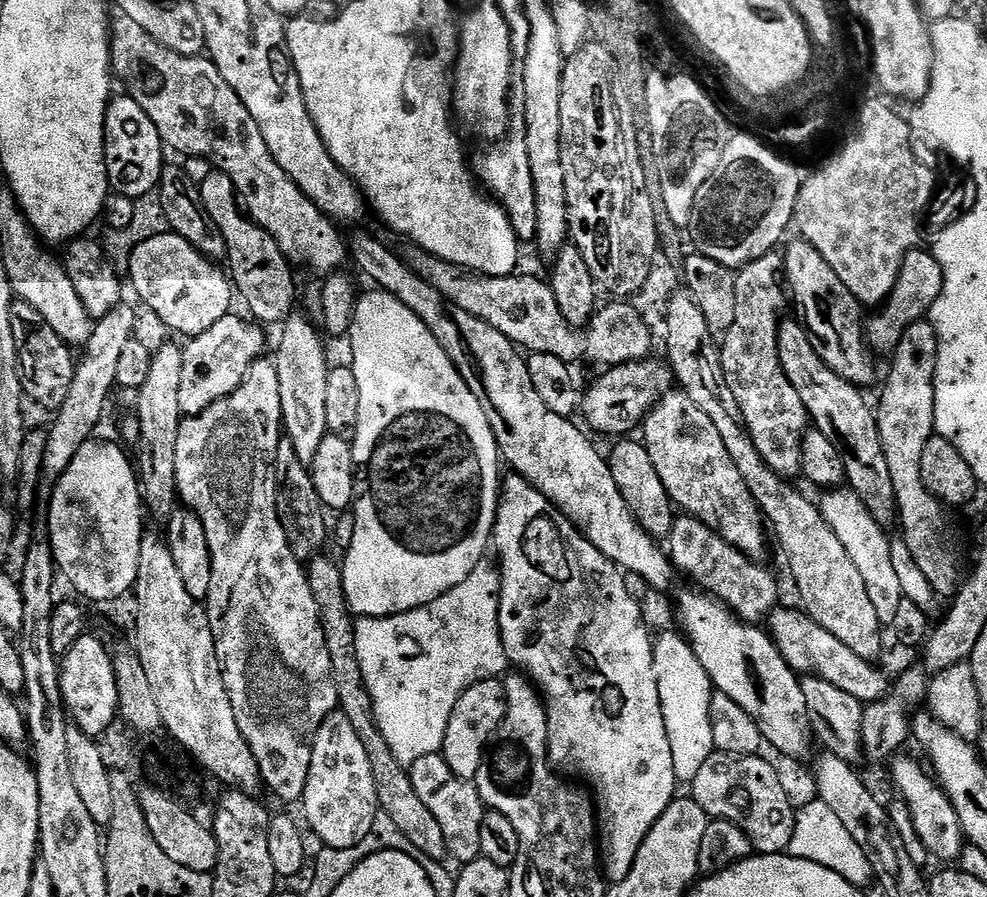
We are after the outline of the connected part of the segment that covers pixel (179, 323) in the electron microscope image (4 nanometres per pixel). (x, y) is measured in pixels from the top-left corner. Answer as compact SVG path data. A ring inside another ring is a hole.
M168 231L161 236L150 237L136 244L127 257L128 272L132 275L132 284L136 287L138 295L144 299L144 304L165 324L176 332L181 332L184 338L191 338L210 330L214 322L229 315L233 311L232 296L234 300L234 285L229 273L219 268L220 264L205 257L186 238Z

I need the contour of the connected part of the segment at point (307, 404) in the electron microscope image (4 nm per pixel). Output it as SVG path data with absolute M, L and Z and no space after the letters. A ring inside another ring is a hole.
M293 314L284 321L280 332L280 345L276 348L274 363L278 370L278 394L280 395L279 419L284 420L286 438L294 446L298 458L305 466L311 466L322 438L329 435L326 426L326 378L330 371L328 352L320 338L319 327L311 324L307 315Z

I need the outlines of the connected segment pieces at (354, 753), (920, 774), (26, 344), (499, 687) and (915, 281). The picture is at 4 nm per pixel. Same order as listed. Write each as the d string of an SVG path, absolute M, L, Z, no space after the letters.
M339 710L330 713L324 719L312 741L312 757L302 807L313 834L321 840L319 843L330 848L354 846L362 837L370 834L370 826L374 826L374 818L380 811L378 794L374 790L374 774L370 774L370 761L366 758L366 749L358 739L358 734L354 734L350 718L346 718Z
M897 755L891 761L892 784L900 791L900 796L904 799L909 814L912 815L912 828L916 831L921 846L930 855L937 856L940 860L959 861L960 851L964 849L966 837L950 798L943 792L937 781L929 775L923 763L920 765L918 761L911 760L910 757L904 755Z
M23 302L12 305L12 320L14 338L17 340L17 357L20 360L19 370L21 386L24 395L37 409L45 408L49 414L60 411L66 402L66 396L70 394L70 384L74 382L77 357L72 357L73 349L34 310L34 306Z
M499 679L483 680L460 693L458 702L450 714L450 722L446 726L446 738L442 749L444 760L450 766L450 770L454 770L454 774L458 774L463 780L475 781L480 764L484 761L485 751L489 747L490 741L495 737L505 714L506 694L504 693L504 685Z
M917 246L906 254L906 258L900 267L900 273L896 279L894 290L887 300L879 305L876 317L869 319L866 324L866 339L868 347L873 353L885 352L891 354L896 351L898 342L902 342L902 334L914 322L925 319L931 313L938 294L942 294L944 275L942 266L932 257L931 251Z

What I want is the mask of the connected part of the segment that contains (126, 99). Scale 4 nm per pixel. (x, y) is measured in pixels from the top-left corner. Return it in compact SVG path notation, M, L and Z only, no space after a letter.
M127 94L117 95L108 101L104 119L104 161L108 171L108 187L120 196L137 198L155 193L160 183L160 174L166 167L166 145L160 139L154 122Z

